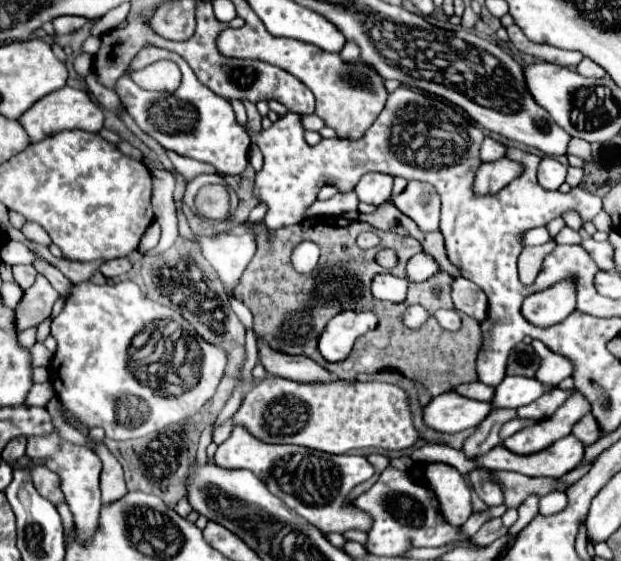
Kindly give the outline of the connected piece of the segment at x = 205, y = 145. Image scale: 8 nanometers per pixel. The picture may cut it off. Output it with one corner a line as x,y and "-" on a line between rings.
148,45
144,47
130,63
130,71
140,69
142,63
154,63
160,59
176,61
182,71
182,85
174,93
152,93
140,89
132,79
130,73
124,73
116,83
116,93
120,101
124,103
126,111
132,115
136,125
156,139
162,147
176,151
178,155
210,163
216,167
220,175
240,175
248,165
248,149
250,149
250,137
242,129
242,125
236,119
236,113
230,105
230,101
216,97
206,85
198,81
190,65
172,51

